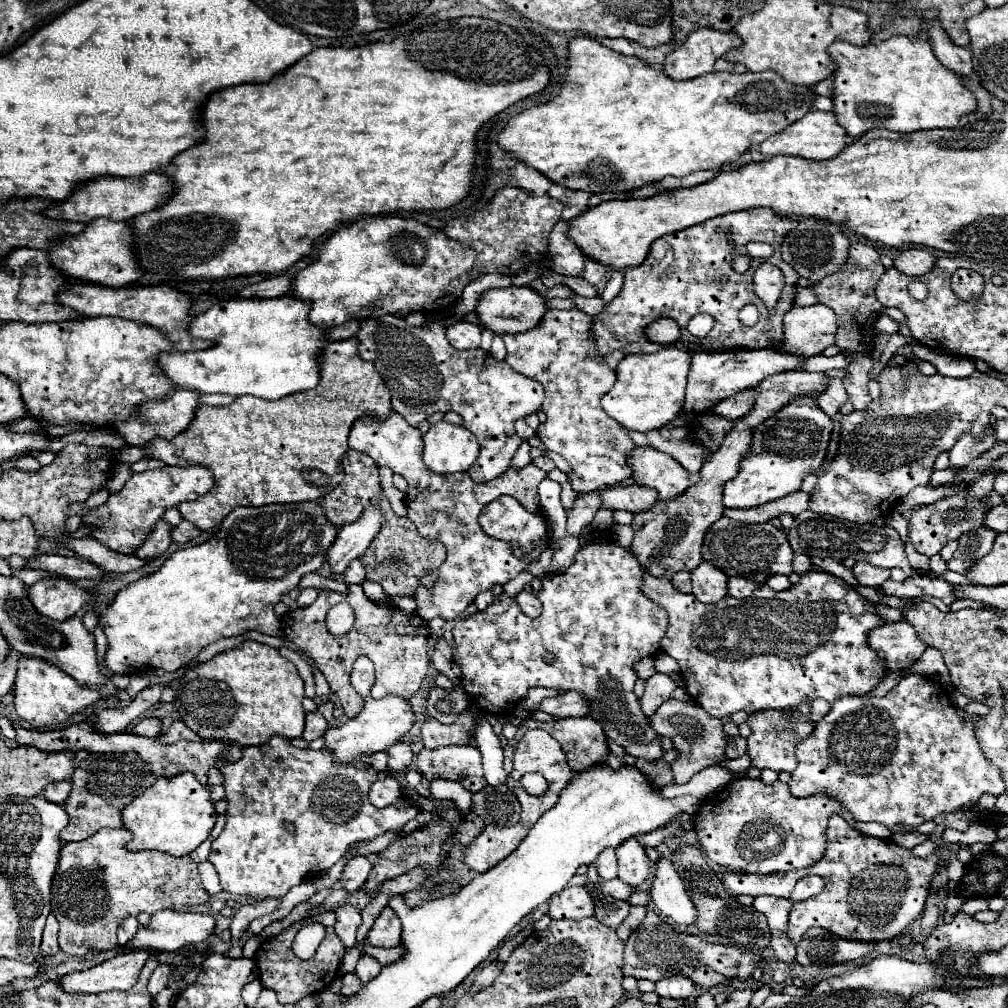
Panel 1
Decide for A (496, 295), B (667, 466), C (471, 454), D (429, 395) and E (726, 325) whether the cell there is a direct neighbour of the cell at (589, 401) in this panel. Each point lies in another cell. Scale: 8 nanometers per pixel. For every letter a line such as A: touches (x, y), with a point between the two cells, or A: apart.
A: touches (527, 329)
B: touches (627, 461)
C: apart
D: touches (530, 377)
E: touches (593, 340)

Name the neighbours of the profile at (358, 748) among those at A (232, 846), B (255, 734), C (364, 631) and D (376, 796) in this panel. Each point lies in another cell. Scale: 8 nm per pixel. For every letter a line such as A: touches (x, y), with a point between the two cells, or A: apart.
A: touches (336, 759)
B: apart
C: touches (356, 714)
D: apart

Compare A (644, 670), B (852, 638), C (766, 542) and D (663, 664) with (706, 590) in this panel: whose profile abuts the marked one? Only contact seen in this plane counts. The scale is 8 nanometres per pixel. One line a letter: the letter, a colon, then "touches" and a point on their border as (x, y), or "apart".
A: apart
B: touches (707, 602)
C: touches (716, 567)
D: apart

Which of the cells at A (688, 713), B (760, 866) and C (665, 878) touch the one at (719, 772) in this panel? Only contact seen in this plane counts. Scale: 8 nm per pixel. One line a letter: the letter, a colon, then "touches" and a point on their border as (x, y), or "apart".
A: touches (694, 774)
B: touches (716, 791)
C: apart

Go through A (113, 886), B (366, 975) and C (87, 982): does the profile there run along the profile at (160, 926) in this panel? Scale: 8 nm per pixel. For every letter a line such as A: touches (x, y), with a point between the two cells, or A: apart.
A: touches (170, 909)
B: apart
C: touches (142, 948)

